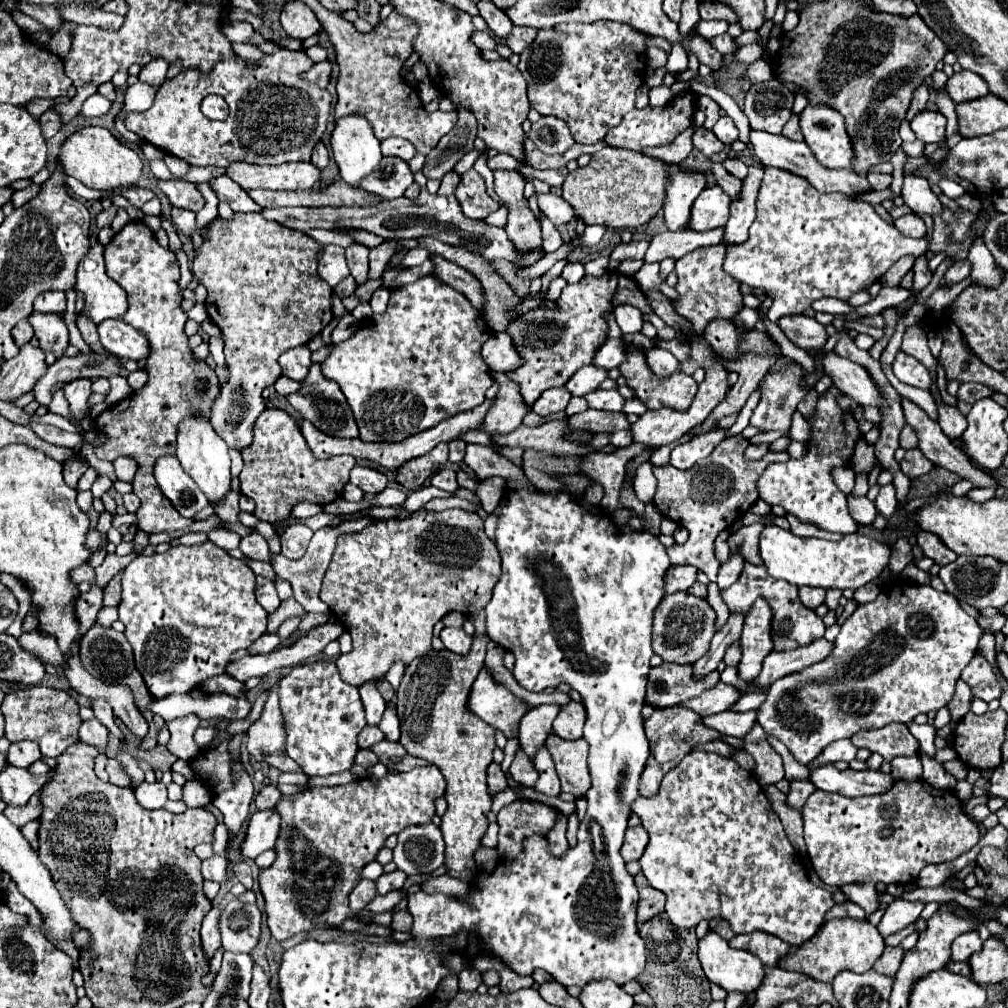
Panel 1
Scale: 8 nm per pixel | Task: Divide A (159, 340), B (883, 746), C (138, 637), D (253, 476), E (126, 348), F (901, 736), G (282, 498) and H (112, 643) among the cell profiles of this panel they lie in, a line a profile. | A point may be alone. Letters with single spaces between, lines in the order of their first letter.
A
B F
C
D G
E
H

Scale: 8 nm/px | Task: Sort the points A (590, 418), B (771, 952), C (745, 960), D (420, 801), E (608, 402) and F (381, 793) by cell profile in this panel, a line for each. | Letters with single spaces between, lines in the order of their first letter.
A
B
C
D F
E

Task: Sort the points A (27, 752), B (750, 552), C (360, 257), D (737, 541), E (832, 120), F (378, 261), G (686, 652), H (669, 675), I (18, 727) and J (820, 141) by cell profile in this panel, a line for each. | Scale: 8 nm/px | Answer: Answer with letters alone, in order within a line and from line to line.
A
B D
C
E J
F
G
H
I

